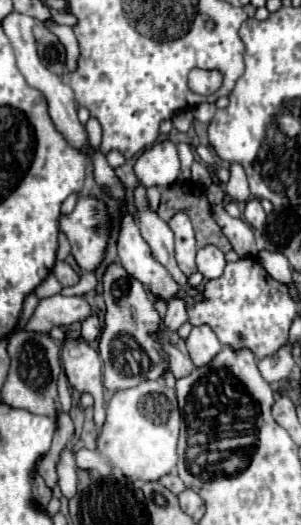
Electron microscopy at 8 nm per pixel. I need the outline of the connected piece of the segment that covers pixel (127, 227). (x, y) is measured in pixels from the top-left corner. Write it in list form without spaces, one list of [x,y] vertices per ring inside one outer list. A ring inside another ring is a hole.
[[[126,212],[122,216],[122,228],[120,228],[120,238],[118,238],[118,256],[126,272],[132,278],[140,280],[156,298],[168,302],[180,290],[184,290],[184,286],[178,284],[168,274],[168,270],[152,256],[150,246],[140,236],[136,220]]]

